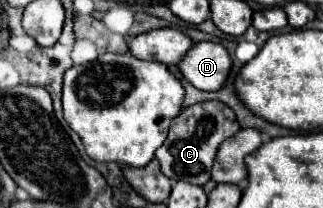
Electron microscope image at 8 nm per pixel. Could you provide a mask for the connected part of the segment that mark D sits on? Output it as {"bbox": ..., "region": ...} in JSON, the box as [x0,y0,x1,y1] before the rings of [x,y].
{"bbox":[179,42,233,92],"region":[[[197,42],[179,62],[181,74],[199,90],[217,92],[229,78],[233,60],[219,42]]]}

